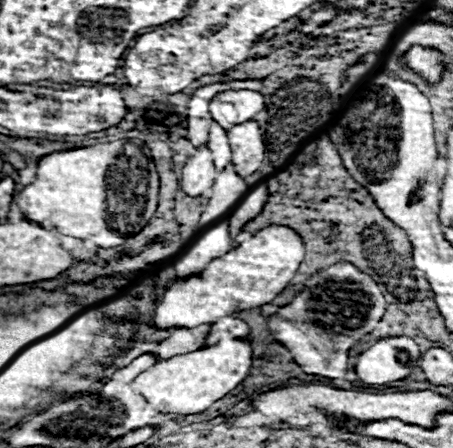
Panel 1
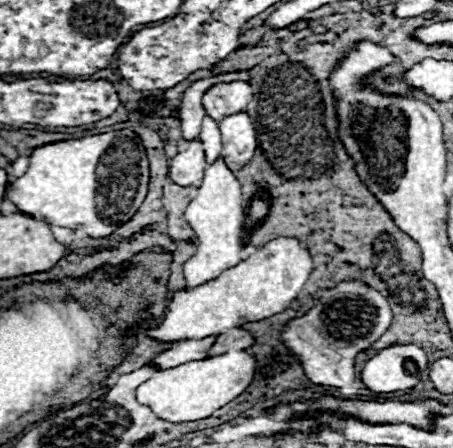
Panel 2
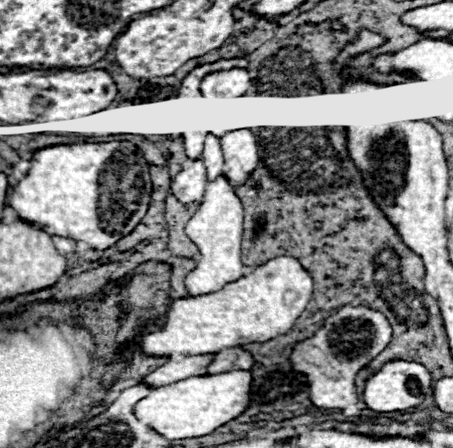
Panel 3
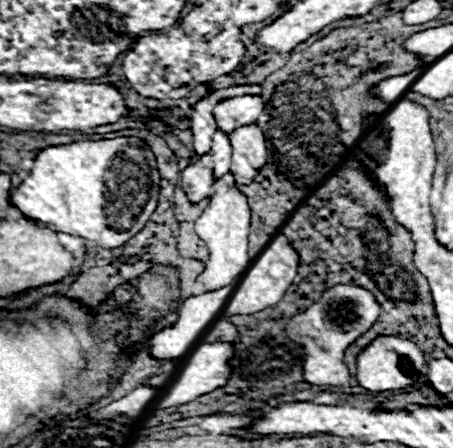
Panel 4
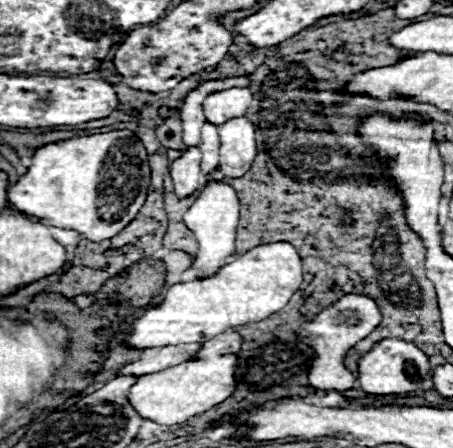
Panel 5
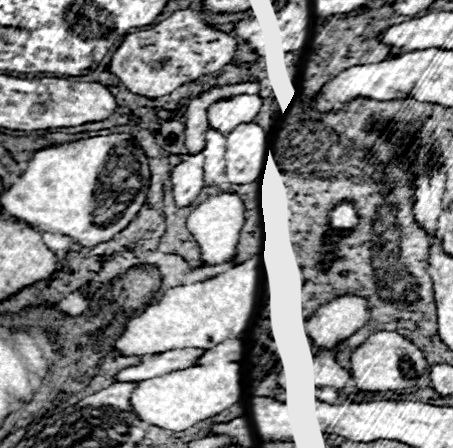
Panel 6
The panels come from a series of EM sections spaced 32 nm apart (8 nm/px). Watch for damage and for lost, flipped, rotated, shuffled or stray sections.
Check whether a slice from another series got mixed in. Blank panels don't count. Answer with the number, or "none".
none

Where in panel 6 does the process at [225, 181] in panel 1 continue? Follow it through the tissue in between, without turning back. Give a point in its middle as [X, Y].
[216, 222]

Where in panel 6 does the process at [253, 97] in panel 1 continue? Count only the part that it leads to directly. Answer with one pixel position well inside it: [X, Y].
[242, 109]

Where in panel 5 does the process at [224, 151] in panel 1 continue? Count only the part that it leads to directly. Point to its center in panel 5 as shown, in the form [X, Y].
[211, 141]

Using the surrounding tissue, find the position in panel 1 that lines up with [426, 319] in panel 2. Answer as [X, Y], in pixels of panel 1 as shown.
[417, 309]

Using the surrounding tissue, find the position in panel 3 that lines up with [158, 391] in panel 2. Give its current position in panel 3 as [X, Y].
[160, 406]

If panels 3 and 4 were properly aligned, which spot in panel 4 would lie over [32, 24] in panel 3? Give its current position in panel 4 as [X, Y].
[37, 34]

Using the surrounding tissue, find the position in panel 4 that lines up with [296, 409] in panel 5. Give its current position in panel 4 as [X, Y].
[292, 406]

